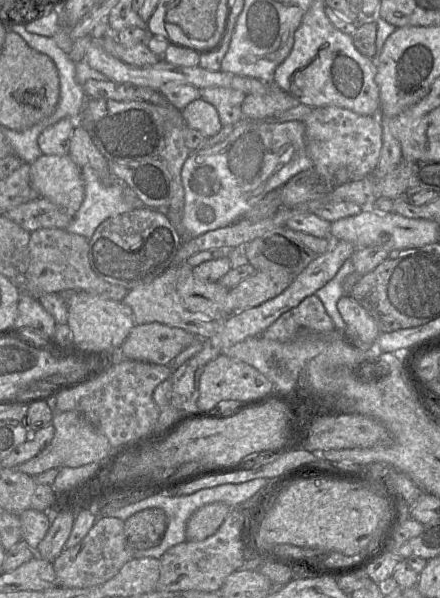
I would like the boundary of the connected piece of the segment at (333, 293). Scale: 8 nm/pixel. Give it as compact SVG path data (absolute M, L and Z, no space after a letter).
M349 258L339 269L335 277L315 293L315 295L323 302L328 315L334 323L336 331L341 332L343 335L346 323L337 308L337 302L344 295L344 280L353 272L355 272L354 264L351 258Z

